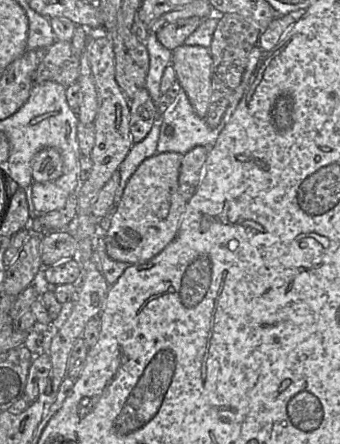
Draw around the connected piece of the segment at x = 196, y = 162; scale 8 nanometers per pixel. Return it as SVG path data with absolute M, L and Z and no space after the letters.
M196 146L182 157L178 182L180 194L186 202L194 195L202 179L208 149L209 147Z

